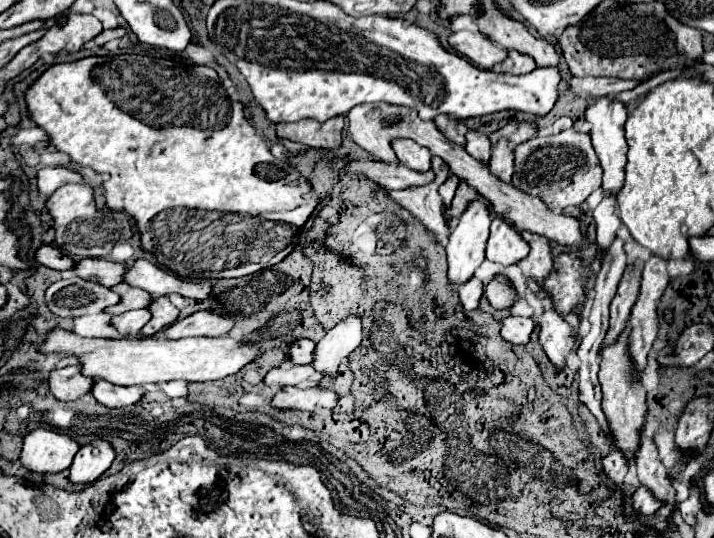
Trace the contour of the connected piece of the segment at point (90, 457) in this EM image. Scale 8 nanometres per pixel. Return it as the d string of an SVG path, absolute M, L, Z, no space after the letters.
M97 439L91 445L79 449L73 465L69 467L69 481L75 485L91 485L111 467L113 459L115 453L111 445L103 439Z

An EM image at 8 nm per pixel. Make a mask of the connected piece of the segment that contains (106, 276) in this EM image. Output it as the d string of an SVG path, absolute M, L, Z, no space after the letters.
M81 259L81 261L75 261L71 271L81 279L95 281L105 287L113 287L113 285L121 283L123 269L125 269L125 265L119 265L119 263L113 263L107 259Z

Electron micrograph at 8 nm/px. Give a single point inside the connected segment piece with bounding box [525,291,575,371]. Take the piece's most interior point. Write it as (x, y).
(556, 336)

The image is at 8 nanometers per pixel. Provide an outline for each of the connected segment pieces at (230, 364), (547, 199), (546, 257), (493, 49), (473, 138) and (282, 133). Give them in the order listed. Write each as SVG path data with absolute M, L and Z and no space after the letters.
M51 329L45 333L45 339L39 343L41 355L63 353L77 359L81 373L95 381L109 381L113 385L149 385L165 383L173 379L181 381L213 381L237 373L241 367L251 363L263 351L251 349L249 345L237 343L231 337L191 337L191 339L159 339L159 337L141 337L141 339L89 339L81 337L75 331Z
M573 129L559 135L537 135L515 147L515 173L511 185L539 197L549 209L581 205L601 187L601 165L593 151L591 137Z
M523 233L523 239L531 245L531 251L517 265L521 267L525 277L535 277L537 281L541 281L543 277L549 275L549 269L553 265L551 243L547 243L543 237L537 237L531 233Z
M459 31L449 37L449 45L471 63L481 69L491 69L507 59L507 49L499 47L495 41L485 37L483 33L473 31Z
M469 131L467 133L467 145L465 151L477 161L487 163L491 157L491 143L487 139L485 133L477 133L477 131Z
M345 115L331 117L325 123L303 119L291 125L277 123L277 137L299 141L309 147L323 147L323 149L339 149L341 147L341 133L345 125Z

